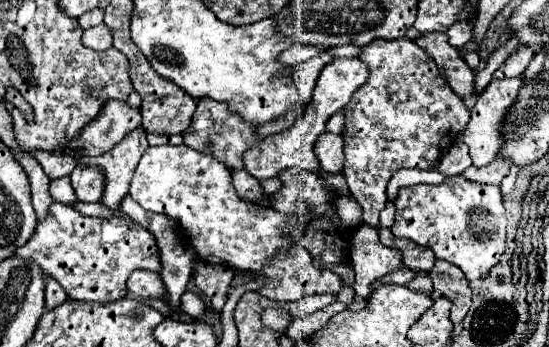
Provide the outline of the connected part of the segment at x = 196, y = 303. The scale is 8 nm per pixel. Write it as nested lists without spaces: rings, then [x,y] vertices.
[[[185,292],[181,296],[181,310],[193,318],[199,318],[205,312],[205,302],[199,294],[195,292]]]

